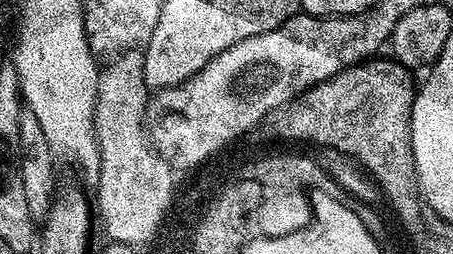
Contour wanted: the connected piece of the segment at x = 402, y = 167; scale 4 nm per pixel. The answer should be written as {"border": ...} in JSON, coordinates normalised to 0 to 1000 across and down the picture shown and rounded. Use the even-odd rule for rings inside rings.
{"border":[[[826,220],[808,240],[768,260],[740,299],[695,331],[656,382],[638,390],[627,417],[600,433],[576,476],[563,528],[585,559],[627,543],[631,563],[649,547],[691,543],[726,559],[753,598],[768,594],[817,654],[848,717],[850,744],[876,799],[885,858],[903,874],[903,906],[929,906],[921,854],[918,768],[912,768],[914,630],[903,610],[907,457],[916,382],[916,323],[905,264],[865,224]]]}

